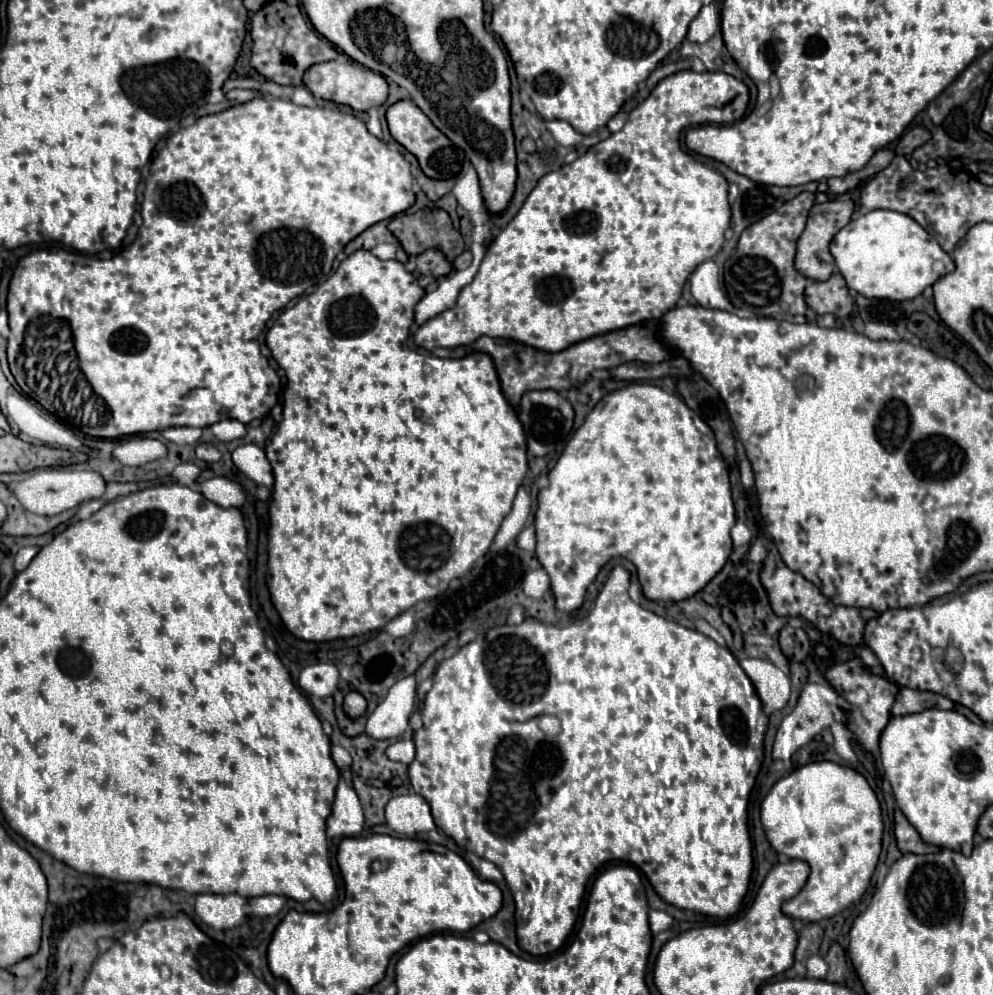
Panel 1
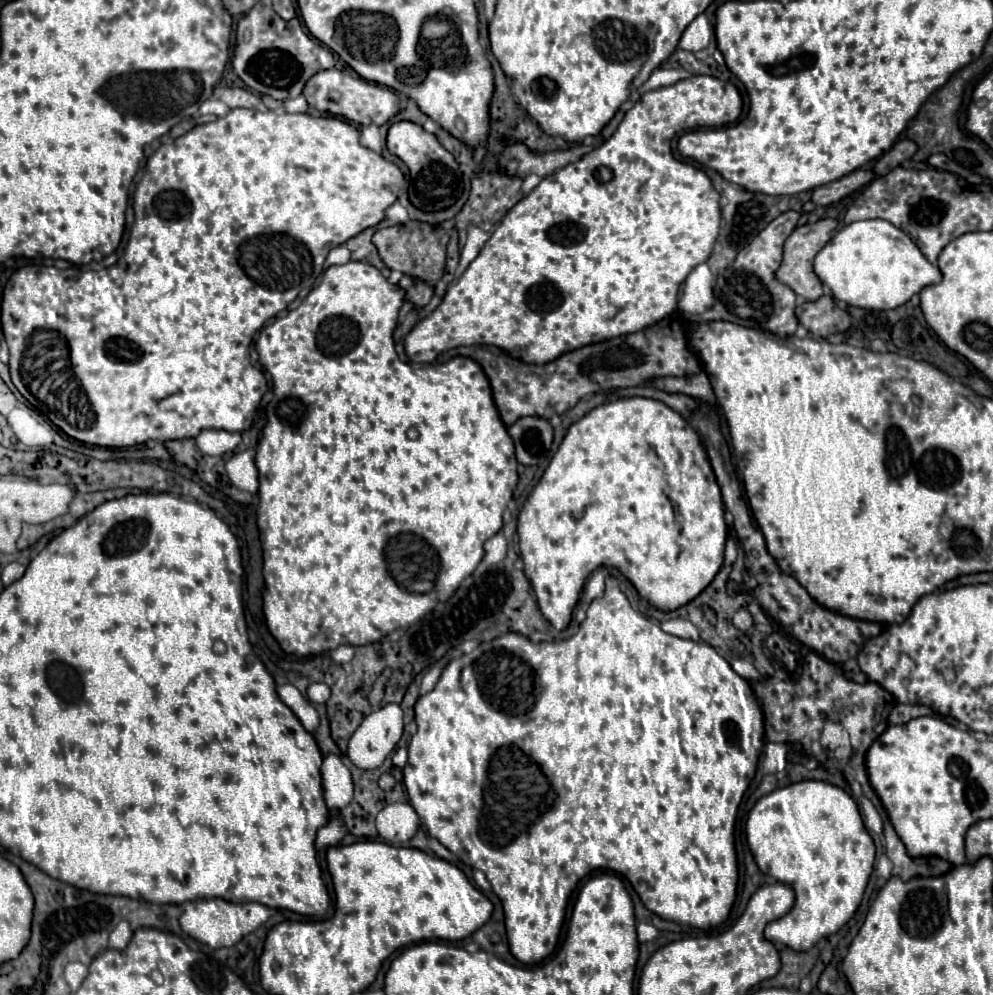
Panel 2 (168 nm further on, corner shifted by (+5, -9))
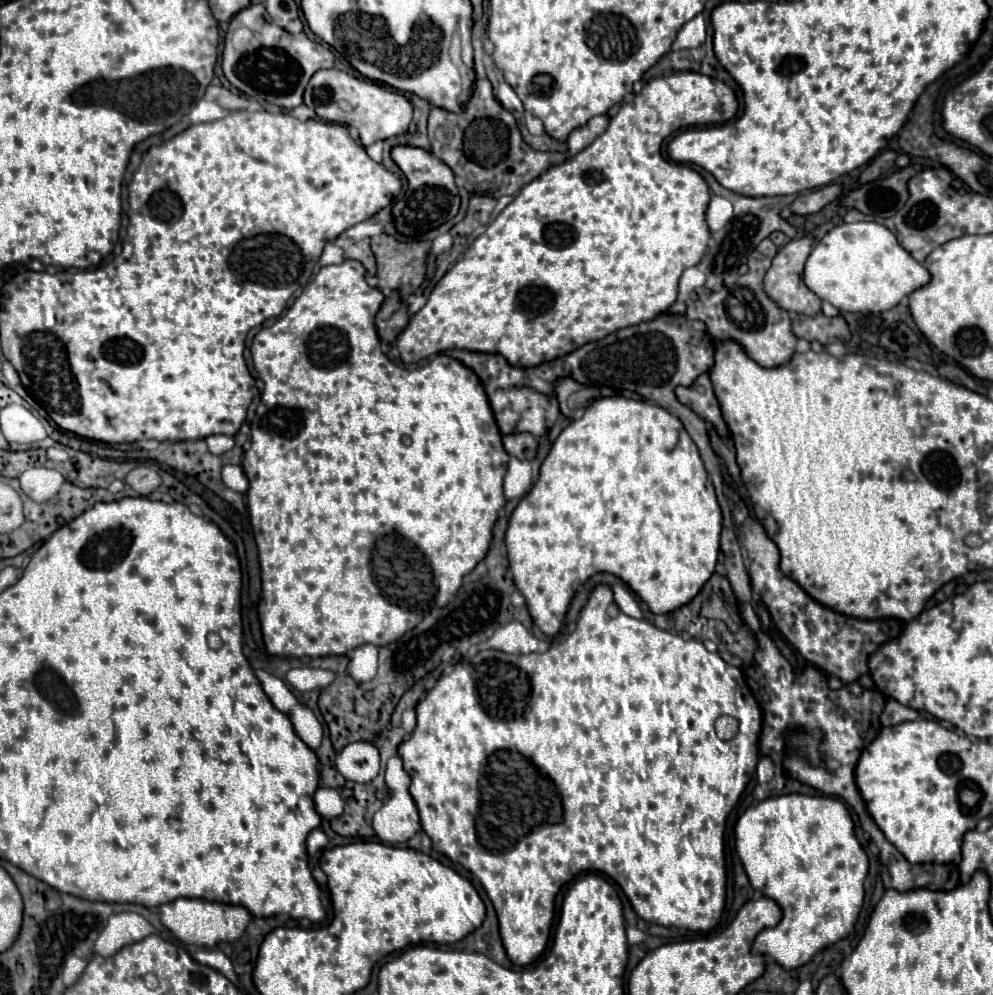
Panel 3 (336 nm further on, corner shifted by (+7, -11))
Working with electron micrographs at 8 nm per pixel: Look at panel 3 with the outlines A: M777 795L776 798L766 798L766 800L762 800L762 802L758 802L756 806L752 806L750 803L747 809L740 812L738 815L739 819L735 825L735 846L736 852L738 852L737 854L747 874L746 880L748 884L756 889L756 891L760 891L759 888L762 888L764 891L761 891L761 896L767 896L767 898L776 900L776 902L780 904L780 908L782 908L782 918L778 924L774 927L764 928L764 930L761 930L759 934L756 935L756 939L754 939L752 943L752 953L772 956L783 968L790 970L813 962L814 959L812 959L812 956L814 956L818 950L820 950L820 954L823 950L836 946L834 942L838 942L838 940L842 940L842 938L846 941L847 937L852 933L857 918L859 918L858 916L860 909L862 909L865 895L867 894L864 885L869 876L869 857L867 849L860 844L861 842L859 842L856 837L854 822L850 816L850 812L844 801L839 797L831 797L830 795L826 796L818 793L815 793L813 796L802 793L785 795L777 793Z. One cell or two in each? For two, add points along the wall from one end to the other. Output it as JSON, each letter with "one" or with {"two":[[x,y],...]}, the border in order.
{"A":"one"}

